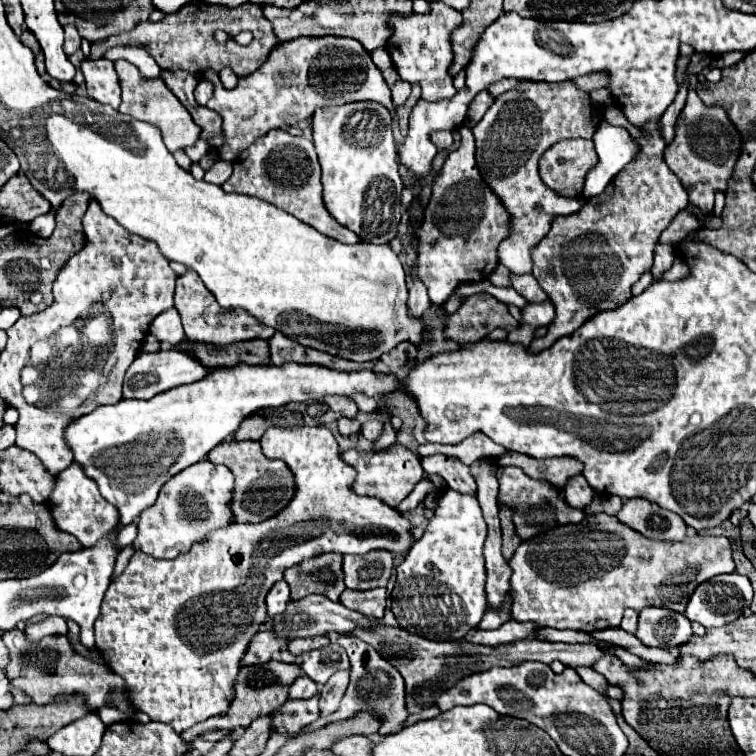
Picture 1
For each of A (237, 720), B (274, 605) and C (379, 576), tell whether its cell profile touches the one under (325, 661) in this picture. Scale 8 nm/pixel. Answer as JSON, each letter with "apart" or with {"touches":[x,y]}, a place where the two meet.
{"A":{"touches":[300,668]},"B":"apart","C":"apart"}

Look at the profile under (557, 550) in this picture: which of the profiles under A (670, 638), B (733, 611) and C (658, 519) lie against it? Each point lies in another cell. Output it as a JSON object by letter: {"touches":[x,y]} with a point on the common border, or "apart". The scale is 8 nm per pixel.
{"A":{"touches":[662,607]},"B":{"touches":[705,582]},"C":{"touches":[646,535]}}

